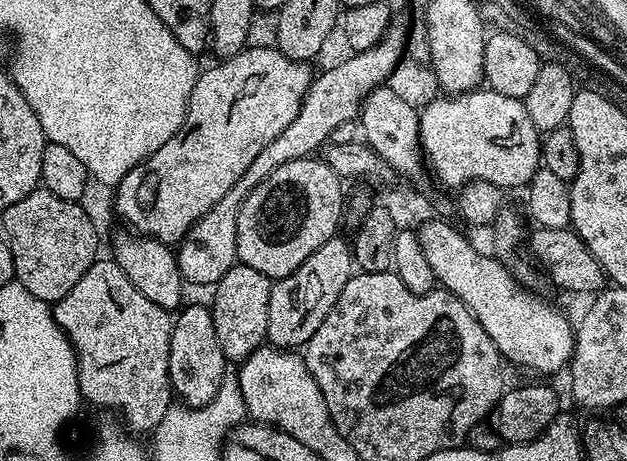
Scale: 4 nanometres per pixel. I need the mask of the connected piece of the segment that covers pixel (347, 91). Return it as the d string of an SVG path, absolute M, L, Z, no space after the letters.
M397 16L393 17L381 39L372 47L364 52L347 55L348 58L326 69L320 75L317 73L311 79L310 89L307 90L300 106L300 114L296 114L294 121L277 138L272 138L272 142L268 142L264 150L260 150L260 155L253 160L252 166L248 166L248 170L239 178L236 186L232 186L232 190L228 190L228 194L224 194L224 198L220 198L220 202L216 202L216 206L212 206L212 210L204 214L204 218L197 220L188 230L186 237L177 245L176 255L180 274L187 285L213 286L220 282L220 278L224 278L224 274L228 274L230 267L238 260L236 218L240 214L240 206L244 206L246 195L256 186L260 186L260 182L264 182L264 178L268 178L272 170L293 160L313 157L317 153L314 151L318 147L321 149L329 141L333 130L340 123L359 119L362 102L368 93L383 85L405 57L407 41L408 29L406 30L403 20Z

